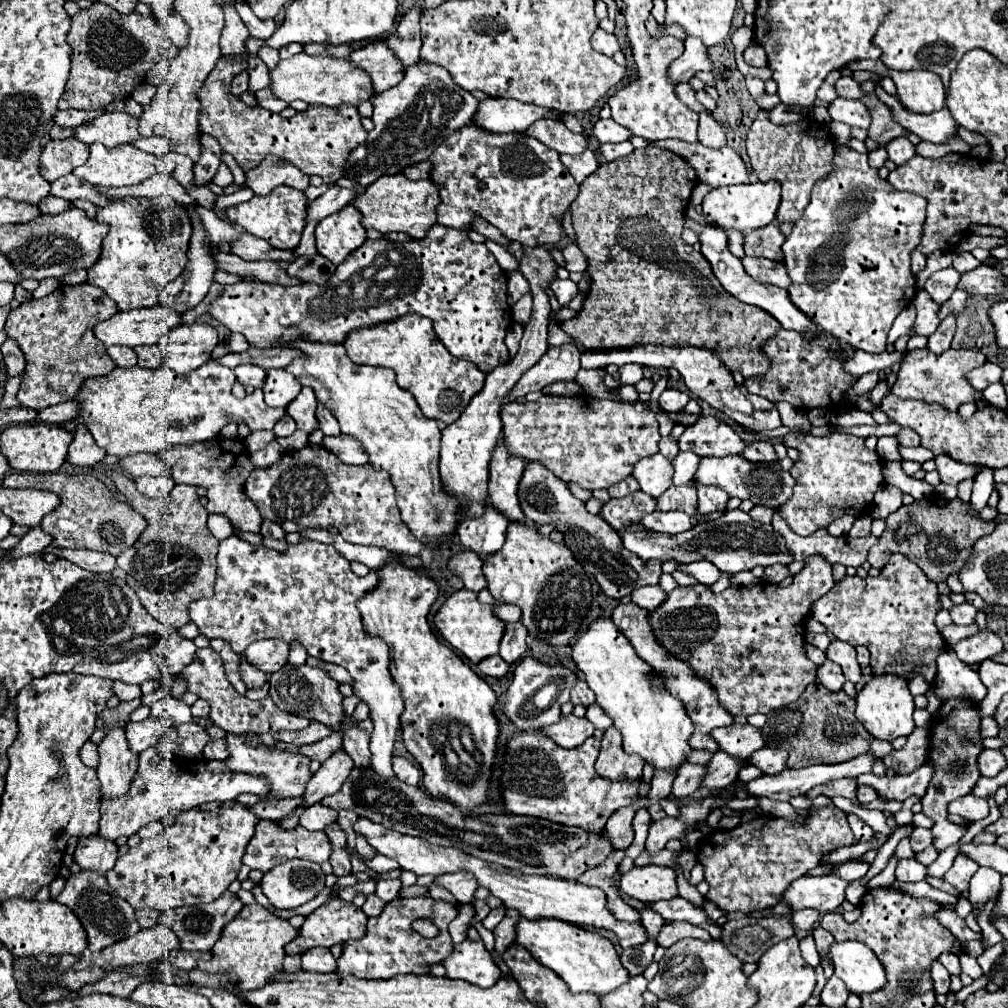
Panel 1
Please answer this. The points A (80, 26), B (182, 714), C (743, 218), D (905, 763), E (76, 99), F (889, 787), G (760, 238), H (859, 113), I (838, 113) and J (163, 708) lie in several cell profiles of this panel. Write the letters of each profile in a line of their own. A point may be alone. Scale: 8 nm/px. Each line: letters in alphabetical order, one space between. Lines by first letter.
A E
B J
C
D
F
G
H I

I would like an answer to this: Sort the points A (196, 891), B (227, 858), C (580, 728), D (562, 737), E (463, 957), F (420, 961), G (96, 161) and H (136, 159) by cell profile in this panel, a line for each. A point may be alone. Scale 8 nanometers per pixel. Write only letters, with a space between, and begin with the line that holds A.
A B
C D
E
F
G H

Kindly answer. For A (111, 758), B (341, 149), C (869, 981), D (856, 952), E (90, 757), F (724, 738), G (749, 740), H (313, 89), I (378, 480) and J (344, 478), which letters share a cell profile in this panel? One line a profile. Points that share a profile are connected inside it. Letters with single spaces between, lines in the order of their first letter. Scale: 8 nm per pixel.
A
B
C D
E
F G
H
I J

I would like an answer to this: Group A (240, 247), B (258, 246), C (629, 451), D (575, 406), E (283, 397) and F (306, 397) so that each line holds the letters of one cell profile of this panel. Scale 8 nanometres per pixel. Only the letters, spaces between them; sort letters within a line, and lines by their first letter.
A B
C D
E
F

